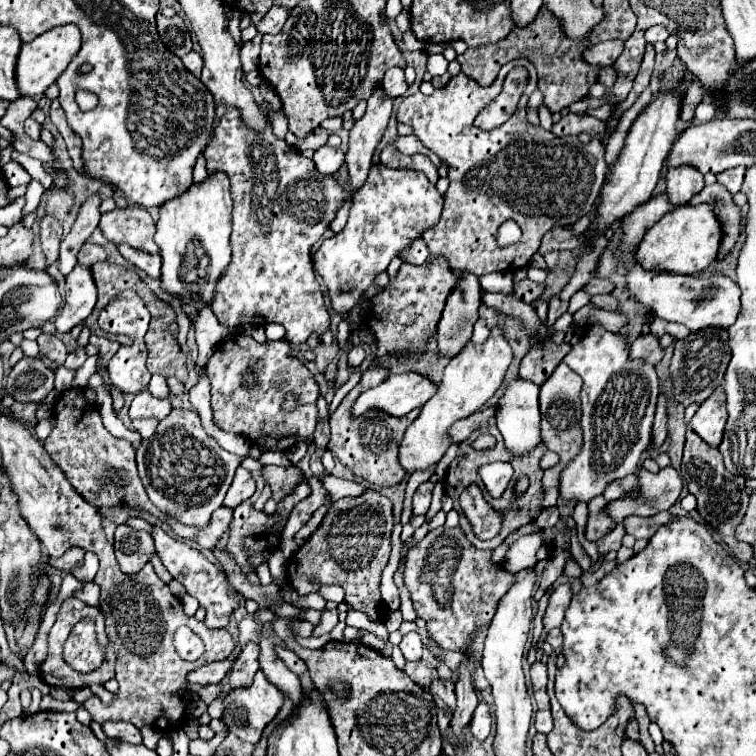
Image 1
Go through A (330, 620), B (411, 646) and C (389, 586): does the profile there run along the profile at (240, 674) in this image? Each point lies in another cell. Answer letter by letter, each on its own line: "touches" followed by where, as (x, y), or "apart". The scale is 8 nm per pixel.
A: apart
B: apart
C: apart

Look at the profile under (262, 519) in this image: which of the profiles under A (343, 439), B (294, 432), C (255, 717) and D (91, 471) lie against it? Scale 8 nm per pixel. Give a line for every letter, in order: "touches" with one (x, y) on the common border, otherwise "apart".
A: apart
B: apart
C: apart
D: touches (231, 519)

